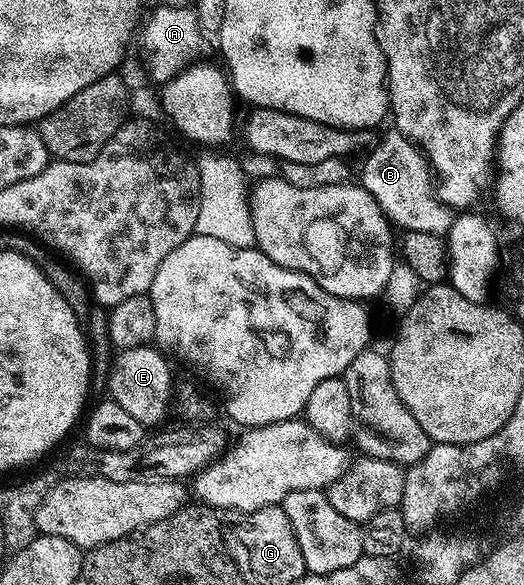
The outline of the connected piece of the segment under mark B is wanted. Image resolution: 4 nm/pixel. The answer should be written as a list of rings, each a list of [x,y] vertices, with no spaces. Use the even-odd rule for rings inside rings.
[[[389,128],[385,135],[380,135],[365,159],[360,185],[377,201],[394,227],[402,226],[405,232],[414,230],[448,235],[455,217],[454,211],[441,202],[428,158],[409,139],[404,138],[396,128]]]

